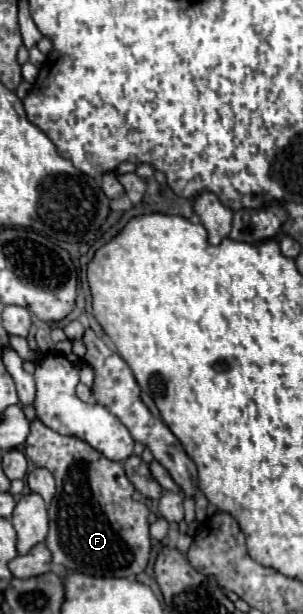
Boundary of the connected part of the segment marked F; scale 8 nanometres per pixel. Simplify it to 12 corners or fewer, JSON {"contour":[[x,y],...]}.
{"contour":[[38,420],[26,454],[54,474],[54,564],[134,580],[146,504],[122,464]]}

